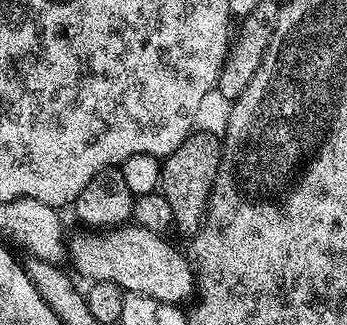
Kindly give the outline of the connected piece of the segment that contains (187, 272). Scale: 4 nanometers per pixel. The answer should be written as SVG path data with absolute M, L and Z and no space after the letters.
M122 226L110 231L108 234L85 234L77 241L72 241L71 258L78 270L86 276L86 281L102 280L103 282L115 282L127 294L136 294L155 298L159 302L167 302L178 306L184 305L184 300L194 299L195 273L190 257L184 251L181 252L162 233L152 232L146 228L136 226Z

